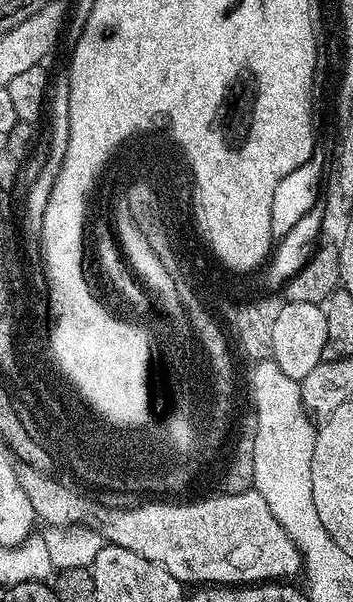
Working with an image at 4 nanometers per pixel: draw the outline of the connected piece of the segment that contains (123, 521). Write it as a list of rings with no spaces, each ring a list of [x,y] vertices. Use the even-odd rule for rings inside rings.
[[[17,466],[17,479],[23,488],[23,492],[27,492],[27,500],[31,500],[31,508],[33,509],[33,517],[38,523],[45,526],[65,526],[76,527],[80,524],[82,527],[92,527],[94,530],[99,530],[101,534],[108,539],[110,543],[119,548],[127,548],[131,552],[135,552],[139,556],[143,556],[147,560],[157,562],[163,568],[167,568],[167,572],[171,572],[171,576],[175,576],[183,584],[190,584],[189,582],[197,582],[193,584],[260,584],[270,580],[293,580],[293,577],[302,573],[302,556],[296,544],[293,542],[291,536],[283,530],[282,524],[275,520],[275,516],[271,514],[267,503],[263,500],[263,496],[259,494],[254,488],[247,488],[241,490],[238,494],[219,494],[214,493],[212,496],[205,496],[200,499],[197,504],[185,504],[182,501],[173,500],[149,500],[146,506],[133,506],[130,510],[112,510],[109,506],[100,506],[97,502],[92,502],[89,498],[84,498],[81,494],[76,494],[73,490],[68,490],[63,483],[60,482],[60,477],[54,476],[52,473],[46,472],[44,469],[36,466]]]

